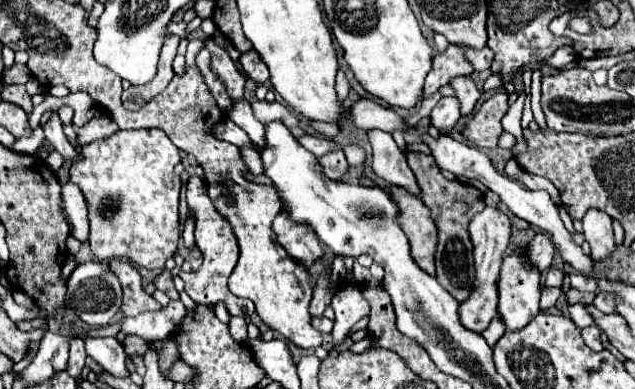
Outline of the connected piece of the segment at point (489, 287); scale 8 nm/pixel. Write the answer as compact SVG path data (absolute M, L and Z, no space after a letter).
M487 206L483 212L479 212L471 224L469 224L469 232L471 232L471 242L475 246L475 272L477 272L477 280L475 280L475 290L471 294L469 300L461 302L461 322L467 330L473 330L477 334L481 334L489 322L497 316L497 278L499 278L499 268L501 268L501 260L503 260L503 252L507 250L507 246L511 244L511 222L509 218L499 212L497 208Z

